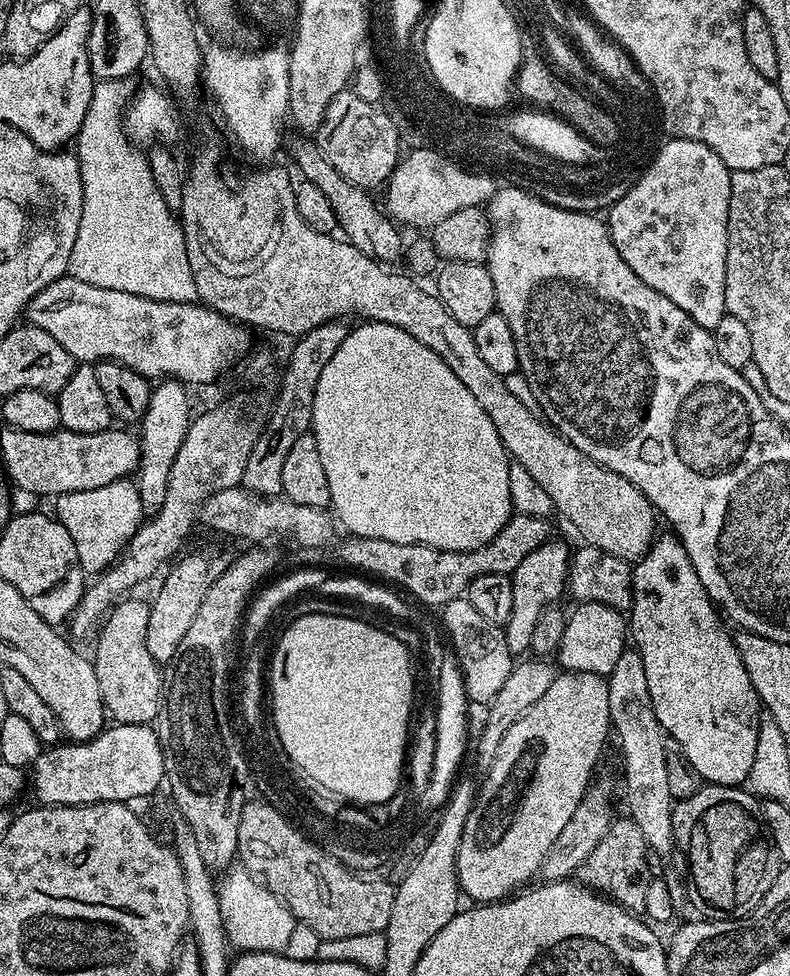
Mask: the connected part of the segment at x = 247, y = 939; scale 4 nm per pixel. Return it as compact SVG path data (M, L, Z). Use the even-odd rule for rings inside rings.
M242 866L229 867L223 876L224 881L222 879L219 881L216 893L218 910L222 910L222 926L226 930L229 945L240 954L246 952L283 954L290 934L298 923L294 913L265 884L261 884Z

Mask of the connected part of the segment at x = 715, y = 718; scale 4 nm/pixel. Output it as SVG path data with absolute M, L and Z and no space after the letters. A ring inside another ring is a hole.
M667 535L654 540L650 554L635 561L632 570L634 598L630 613L630 640L645 666L650 702L653 703L658 722L684 753L701 781L740 786L747 781L750 766L754 766L762 705L758 694L752 691L750 674L746 674L746 666L736 649L733 633L728 633L729 625L706 594L694 566L688 563L682 542L675 535Z

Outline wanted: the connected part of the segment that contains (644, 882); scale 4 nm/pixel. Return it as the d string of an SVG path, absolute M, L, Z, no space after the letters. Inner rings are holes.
M613 819L612 829L606 834L606 838L602 838L602 842L594 846L586 862L582 862L578 873L579 883L602 896L607 896L615 904L621 904L628 912L643 914L646 910L646 893L649 892L654 879L647 868L649 851L646 838L632 819Z

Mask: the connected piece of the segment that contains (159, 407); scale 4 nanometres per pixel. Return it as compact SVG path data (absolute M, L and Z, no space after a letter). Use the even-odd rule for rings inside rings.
M161 379L153 387L150 406L146 406L146 414L138 425L140 467L134 483L141 498L141 510L145 517L156 516L158 510L162 510L162 502L166 502L170 466L174 466L174 458L178 458L178 446L182 446L190 423L188 392L189 389L179 380Z

